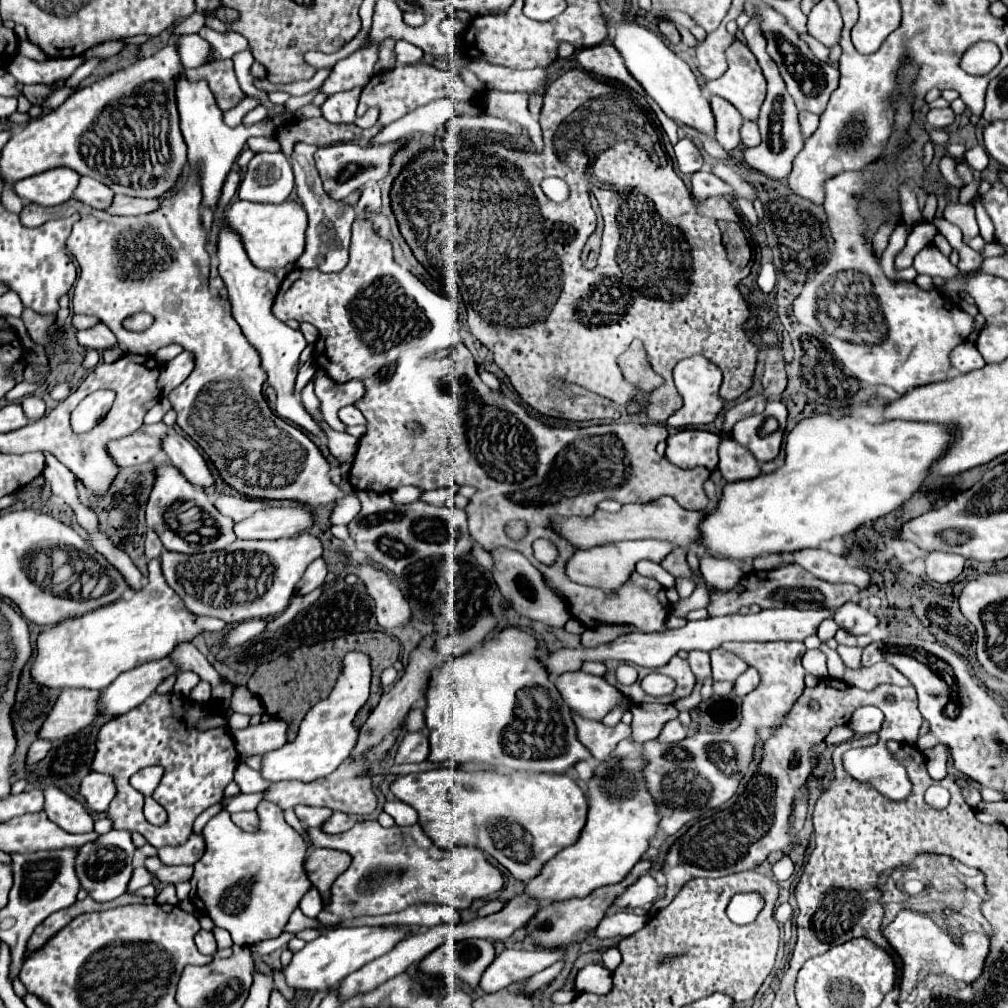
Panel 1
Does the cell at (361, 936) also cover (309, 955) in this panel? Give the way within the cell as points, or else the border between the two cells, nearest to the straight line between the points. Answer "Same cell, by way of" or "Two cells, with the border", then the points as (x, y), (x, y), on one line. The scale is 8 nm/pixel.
Same cell, by way of (334, 942), (308, 953)

